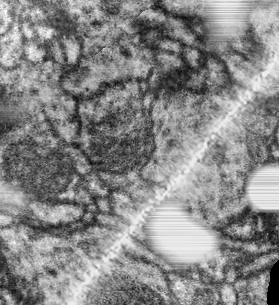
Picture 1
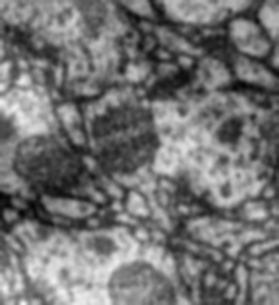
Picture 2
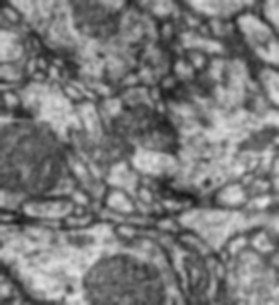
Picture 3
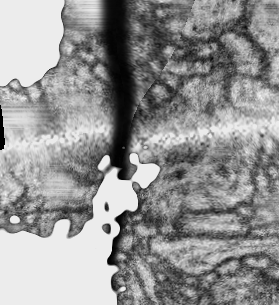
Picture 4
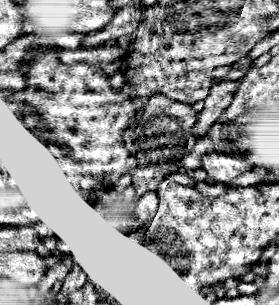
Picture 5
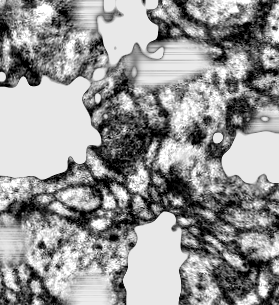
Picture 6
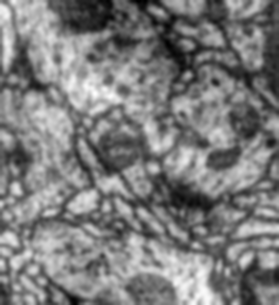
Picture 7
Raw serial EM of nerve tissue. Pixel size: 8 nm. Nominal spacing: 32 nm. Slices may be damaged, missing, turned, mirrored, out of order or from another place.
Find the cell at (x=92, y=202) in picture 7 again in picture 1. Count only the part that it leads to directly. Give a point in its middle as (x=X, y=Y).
(x=46, y=213)

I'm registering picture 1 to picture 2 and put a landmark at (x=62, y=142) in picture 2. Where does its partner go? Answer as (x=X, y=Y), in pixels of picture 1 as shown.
(x=53, y=146)

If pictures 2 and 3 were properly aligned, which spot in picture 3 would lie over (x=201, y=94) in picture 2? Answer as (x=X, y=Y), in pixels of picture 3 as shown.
(x=227, y=109)

